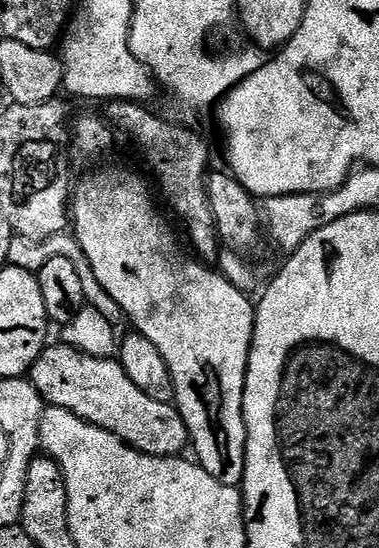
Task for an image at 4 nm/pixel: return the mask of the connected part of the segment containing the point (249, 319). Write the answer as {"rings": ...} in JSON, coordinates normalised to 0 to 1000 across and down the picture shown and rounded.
{"rings":[[[272,305],[264,312],[251,312],[243,319],[230,319],[219,328],[201,332],[193,341],[193,354],[182,365],[182,400],[193,409],[193,427],[198,438],[224,454],[224,469],[235,469],[235,484],[245,498],[256,498],[256,513],[266,513],[266,527],[319,557],[327,577],[348,589],[354,602],[377,611],[404,630],[414,630],[414,644],[435,651],[435,666],[446,666],[446,681],[456,688],[462,704],[459,741],[470,743],[478,761],[493,777],[493,790],[501,807],[515,816],[512,836],[525,850],[551,863],[551,870],[573,870],[583,885],[631,889],[641,878],[646,863],[646,827],[652,825],[652,785],[646,783],[646,761],[641,759],[641,719],[646,717],[646,695],[652,693],[652,661],[662,642],[662,617],[673,606],[673,560],[649,536],[628,531],[586,498],[565,485],[536,476],[517,476],[512,471],[493,473],[483,460],[483,451],[472,445],[472,436],[462,431],[462,422],[430,401],[430,392],[420,387],[420,378],[409,372],[409,363],[398,358],[398,349],[388,343],[388,334],[367,319],[354,319],[346,312],[322,312],[314,305]]]}

